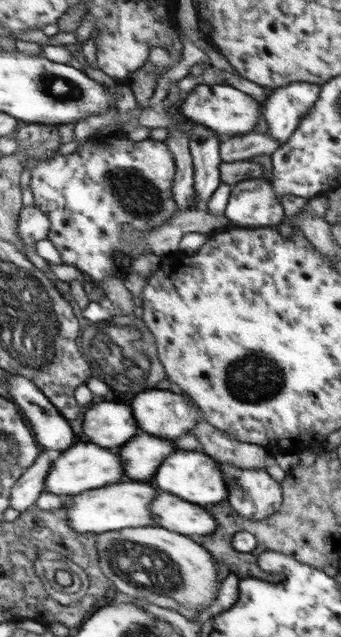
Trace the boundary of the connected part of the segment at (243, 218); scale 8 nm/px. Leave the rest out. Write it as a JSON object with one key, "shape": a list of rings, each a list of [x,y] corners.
{"shape":[[[266,177],[231,186],[225,216],[240,227],[274,226],[284,221],[281,200]]]}

